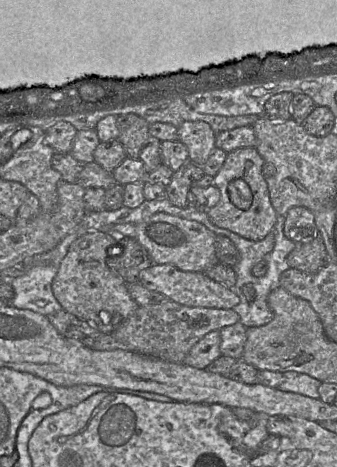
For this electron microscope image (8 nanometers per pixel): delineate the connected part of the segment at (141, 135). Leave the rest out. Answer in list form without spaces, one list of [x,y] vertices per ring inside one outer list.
[[[124,114],[117,117],[118,138],[127,156],[139,159],[147,139],[150,137],[150,124],[135,114]]]

